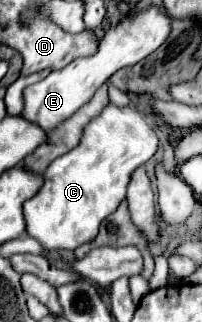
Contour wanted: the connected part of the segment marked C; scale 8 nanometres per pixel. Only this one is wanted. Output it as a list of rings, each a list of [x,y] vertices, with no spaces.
[[[109,104],[97,118],[93,118],[85,126],[79,146],[49,164],[49,168],[43,172],[43,188],[23,204],[27,234],[37,238],[45,250],[75,250],[77,246],[91,242],[97,236],[103,218],[107,218],[125,198],[131,174],[157,152],[159,126],[155,118],[155,114],[145,114],[133,106],[121,108],[115,104]]]

